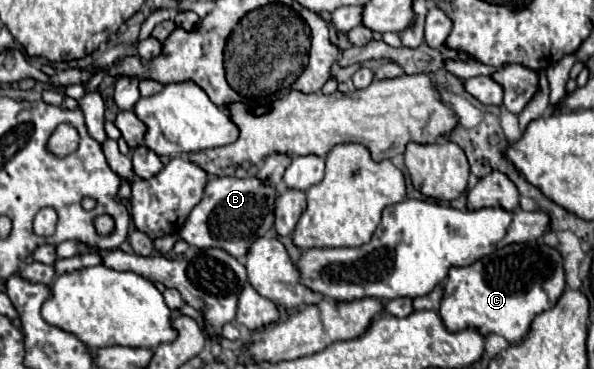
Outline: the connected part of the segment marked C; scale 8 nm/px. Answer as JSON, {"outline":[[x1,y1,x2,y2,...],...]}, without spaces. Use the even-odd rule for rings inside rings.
{"outline":[[542,242,510,244,482,260,476,260,470,266,450,268,448,282,444,286,444,298,442,298,438,314,450,332,466,330,472,326,480,334,498,334,498,336,504,336,512,344,512,342,520,342,530,332,530,324,532,324,534,316,544,310,550,310,558,302,558,298,562,296,564,290,566,290,564,260,556,248,550,248]]}

